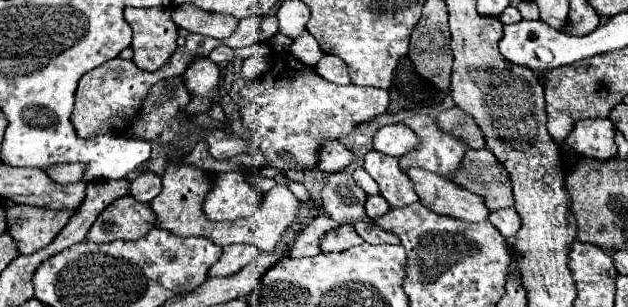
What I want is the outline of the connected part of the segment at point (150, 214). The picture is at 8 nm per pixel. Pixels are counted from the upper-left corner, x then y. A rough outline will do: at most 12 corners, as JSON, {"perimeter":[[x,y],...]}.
{"perimeter":[[132,196],[116,200],[88,232],[90,242],[140,240],[154,210]]}

